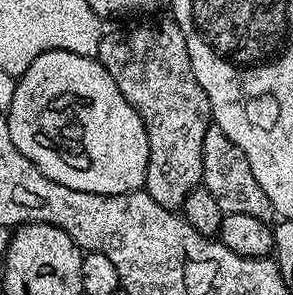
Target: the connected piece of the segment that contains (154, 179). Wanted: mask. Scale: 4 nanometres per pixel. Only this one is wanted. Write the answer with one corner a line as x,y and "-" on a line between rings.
171,17
152,19
149,23
132,23
129,27
112,27
109,31
107,28
100,37
98,58
110,77
114,77
118,89
122,89
122,97
126,97
144,123
148,138
148,164
143,190
154,197
162,209
179,212
190,192
204,182
202,141
206,141
206,129
212,123
212,110
202,85
198,85
198,77
194,77
184,34

